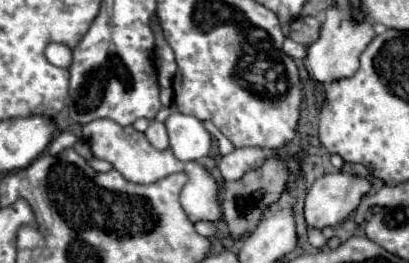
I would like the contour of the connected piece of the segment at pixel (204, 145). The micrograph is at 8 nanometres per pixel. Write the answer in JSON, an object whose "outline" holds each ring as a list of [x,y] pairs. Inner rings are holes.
{"outline":[[[173,111],[167,117],[165,127],[169,133],[169,147],[179,161],[195,161],[209,153],[211,135],[197,117]]]}

